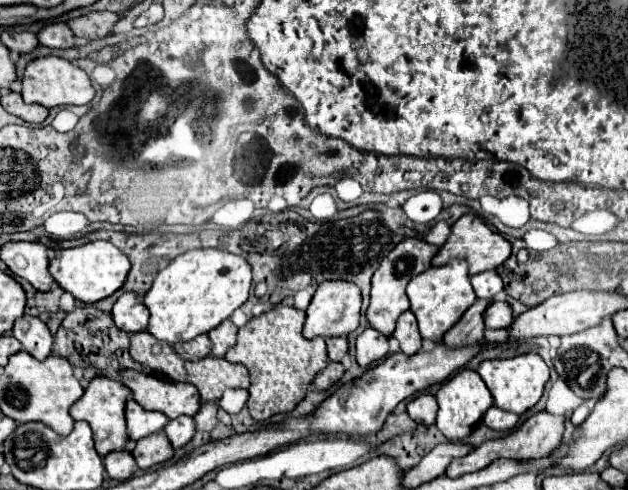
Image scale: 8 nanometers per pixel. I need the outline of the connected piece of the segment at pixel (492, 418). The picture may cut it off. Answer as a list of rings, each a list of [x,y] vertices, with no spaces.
[[[494,405],[484,415],[484,423],[496,431],[512,431],[518,425],[518,419],[520,417],[516,413],[508,413],[508,411],[498,409]]]

